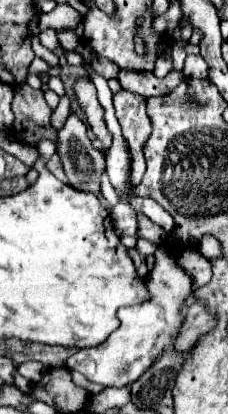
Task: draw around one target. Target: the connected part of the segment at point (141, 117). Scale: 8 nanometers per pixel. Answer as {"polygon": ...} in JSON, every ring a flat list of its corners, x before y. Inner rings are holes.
{"polygon":[[120,90,118,94,114,94,114,108,116,108,116,118,120,122,122,136,128,144,128,152,132,160,128,182,130,186,138,186,146,170,142,148,148,136,152,134,152,122,146,114,146,100,144,96]]}

